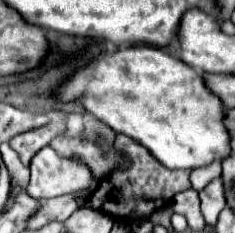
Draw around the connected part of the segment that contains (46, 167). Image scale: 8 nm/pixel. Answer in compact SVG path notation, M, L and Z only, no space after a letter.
M43 147L31 159L31 181L27 193L33 199L59 197L85 187L91 191L97 187L97 181L91 177L87 167L71 159L61 159L51 147Z

